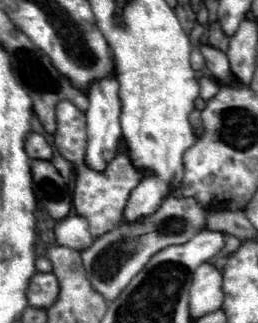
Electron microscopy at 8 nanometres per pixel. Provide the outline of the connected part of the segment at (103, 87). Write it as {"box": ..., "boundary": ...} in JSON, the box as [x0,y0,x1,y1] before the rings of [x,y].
{"box":[85,76,121,172],"boundary":[[[113,76],[105,80],[93,82],[89,90],[89,108],[85,112],[87,116],[87,150],[85,150],[85,164],[95,170],[103,172],[105,166],[117,156],[117,150],[121,146],[121,126],[119,126],[119,114],[121,114],[121,102],[119,102],[119,84]]]}

